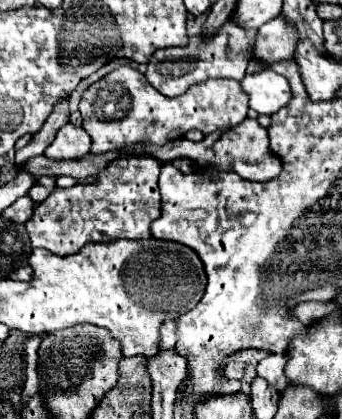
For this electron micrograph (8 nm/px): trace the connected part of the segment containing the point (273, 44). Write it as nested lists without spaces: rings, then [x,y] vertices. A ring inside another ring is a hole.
[[[277,17],[263,27],[259,27],[255,35],[255,45],[251,51],[251,59],[263,65],[273,65],[279,61],[287,61],[293,57],[297,45],[297,31],[283,17]]]

